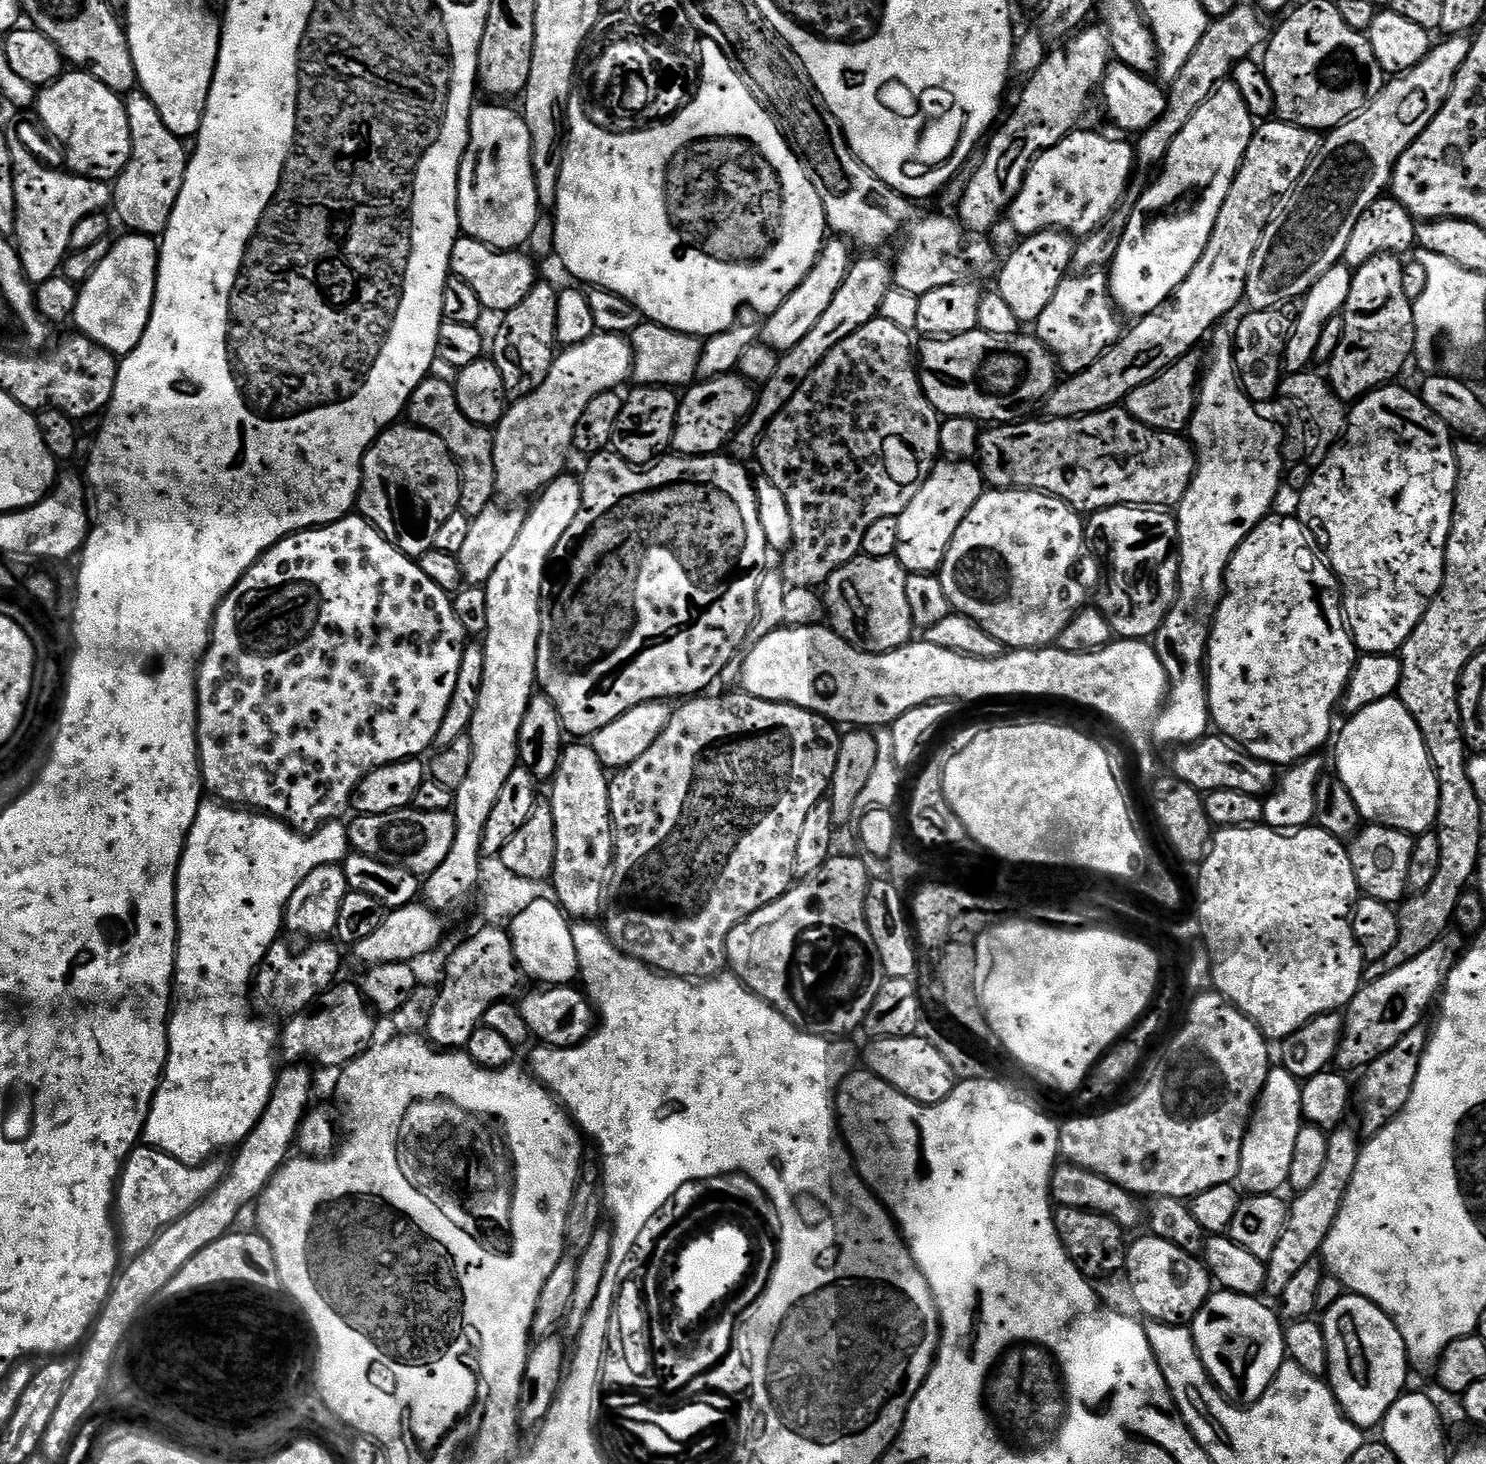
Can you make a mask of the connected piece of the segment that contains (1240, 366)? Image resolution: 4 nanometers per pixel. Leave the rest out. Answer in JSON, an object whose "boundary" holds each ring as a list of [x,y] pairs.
{"boundary":[[[1267,308],[1261,312],[1255,310],[1245,311],[1240,325],[1234,328],[1234,351],[1236,354],[1236,373],[1240,376],[1240,384],[1245,394],[1254,402],[1268,400],[1275,397],[1280,391],[1282,379],[1282,365],[1284,363],[1284,348],[1288,345],[1288,333],[1290,331],[1289,317],[1283,316],[1283,311],[1275,308]]]}

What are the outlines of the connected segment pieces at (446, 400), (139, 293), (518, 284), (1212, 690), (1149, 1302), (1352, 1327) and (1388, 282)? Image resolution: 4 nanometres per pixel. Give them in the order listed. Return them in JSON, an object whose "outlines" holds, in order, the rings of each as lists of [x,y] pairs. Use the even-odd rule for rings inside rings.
{"outlines":[[[[425,378],[417,386],[412,397],[408,399],[406,416],[415,427],[425,428],[442,438],[442,442],[446,442],[457,468],[460,469],[459,511],[469,518],[482,514],[482,510],[489,508],[497,495],[493,433],[481,424],[470,422],[466,414],[462,414],[455,387],[449,381],[439,378]]],[[[124,234],[98,262],[94,274],[79,285],[80,297],[74,317],[79,335],[93,340],[117,358],[129,356],[142,342],[156,297],[156,271],[160,265],[157,241],[150,236]]],[[[461,235],[454,242],[451,275],[474,290],[485,313],[503,314],[514,310],[514,306],[518,306],[518,302],[522,302],[522,298],[526,298],[526,294],[530,294],[532,287],[538,283],[536,269],[537,265],[531,257],[520,250],[501,252],[466,235]]],[[[1269,515],[1259,526],[1238,546],[1234,558],[1228,563],[1228,573],[1224,575],[1225,594],[1220,599],[1220,609],[1216,612],[1216,621],[1212,623],[1212,637],[1208,640],[1206,657],[1206,679],[1208,681],[1208,711],[1213,725],[1216,724],[1221,733],[1233,744],[1240,745],[1249,756],[1257,756],[1267,764],[1291,766],[1321,751],[1320,747],[1328,740],[1332,732],[1332,711],[1337,711],[1346,689],[1348,679],[1358,659],[1356,643],[1352,641],[1352,633],[1348,631],[1346,617],[1342,607],[1342,592],[1338,587],[1335,572],[1323,559],[1316,557],[1312,549],[1313,541],[1303,524],[1295,515]]],[[[1153,1234],[1140,1236],[1127,1245],[1123,1271],[1128,1274],[1128,1284],[1136,1304],[1158,1324],[1191,1325],[1193,1318],[1214,1291],[1214,1281],[1208,1265],[1199,1255],[1180,1249],[1174,1242]]],[[[1345,1294],[1330,1306],[1322,1316],[1324,1341],[1328,1347],[1328,1375],[1327,1383],[1336,1395],[1340,1409],[1349,1420],[1353,1420],[1362,1430],[1369,1430],[1375,1426],[1383,1425],[1384,1416],[1394,1406],[1394,1402],[1402,1395],[1400,1388],[1400,1360],[1402,1364],[1402,1345],[1398,1326],[1389,1316],[1364,1296]]],[[[1388,253],[1376,255],[1360,268],[1355,269],[1352,275],[1351,292],[1346,298],[1346,306],[1342,313],[1344,329],[1342,338],[1338,342],[1338,350],[1334,350],[1331,360],[1327,361],[1326,379],[1332,385],[1336,397],[1345,402],[1355,402],[1361,396],[1367,396],[1374,389],[1387,385],[1397,379],[1396,375],[1412,360],[1415,348],[1415,326],[1413,301],[1406,298],[1402,285],[1402,274],[1405,263],[1399,255]]]]}

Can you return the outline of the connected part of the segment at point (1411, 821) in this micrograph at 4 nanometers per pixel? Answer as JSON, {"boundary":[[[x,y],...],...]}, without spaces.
{"boundary":[[[1399,698],[1383,700],[1382,702],[1374,702],[1370,706],[1366,706],[1357,716],[1351,717],[1347,723],[1348,725],[1340,732],[1340,741],[1336,744],[1336,769],[1334,769],[1334,772],[1338,779],[1344,783],[1346,790],[1350,790],[1350,798],[1354,798],[1354,802],[1358,802],[1358,810],[1361,817],[1373,824],[1385,824],[1388,828],[1397,828],[1416,838],[1423,836],[1426,832],[1433,831],[1438,814],[1438,794],[1440,793],[1440,787],[1438,786],[1436,772],[1432,768],[1432,759],[1426,750],[1426,742],[1422,738],[1422,730],[1418,730],[1418,722],[1414,722],[1410,710],[1406,710],[1406,706]]]}

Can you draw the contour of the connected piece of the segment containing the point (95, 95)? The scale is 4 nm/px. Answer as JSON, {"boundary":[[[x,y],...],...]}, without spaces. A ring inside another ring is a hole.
{"boundary":[[[68,70],[58,77],[53,84],[39,89],[34,105],[34,112],[40,115],[44,128],[64,147],[64,156],[68,159],[67,167],[77,176],[85,176],[91,180],[105,182],[115,181],[124,172],[124,167],[130,162],[132,139],[130,138],[130,122],[128,121],[128,106],[121,93],[112,92],[98,78],[83,70]]]}

